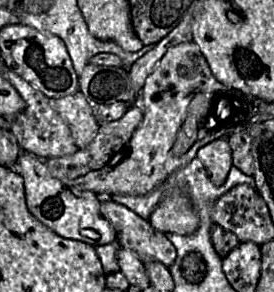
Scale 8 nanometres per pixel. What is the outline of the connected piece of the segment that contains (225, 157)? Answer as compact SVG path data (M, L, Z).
M216 139L201 147L197 151L196 158L208 171L208 177L215 186L225 183L233 166L232 150L227 139Z

